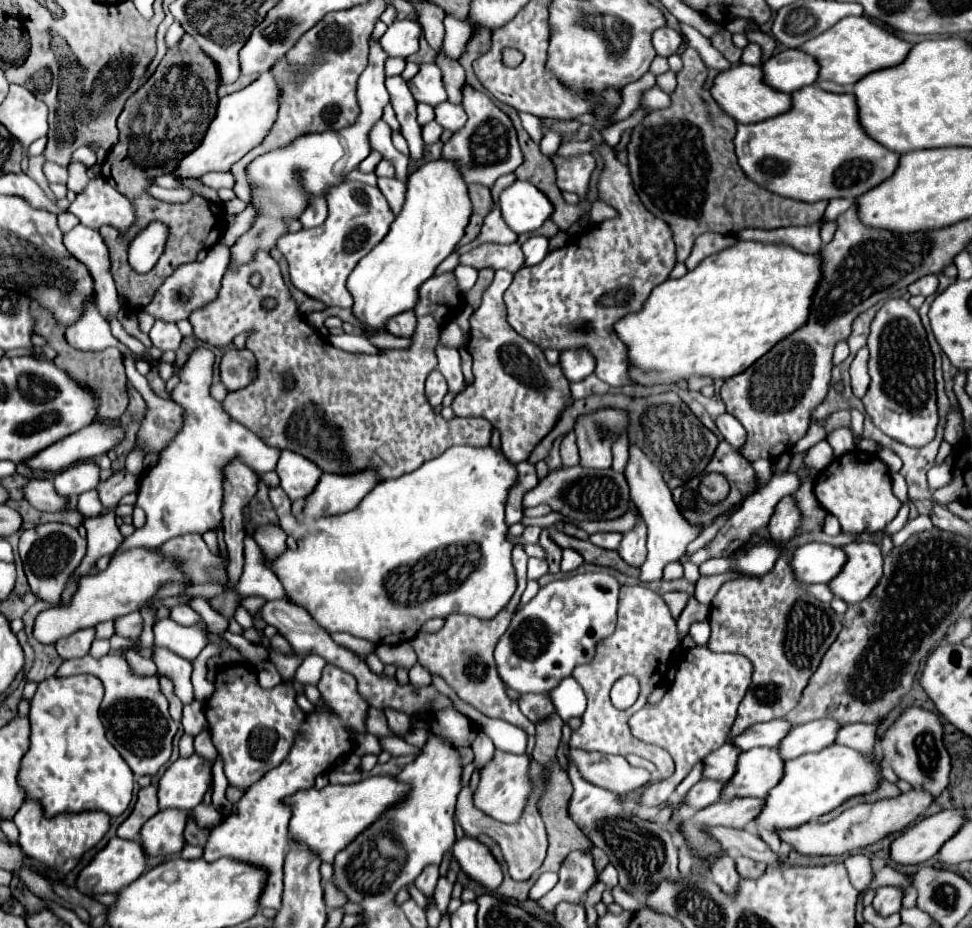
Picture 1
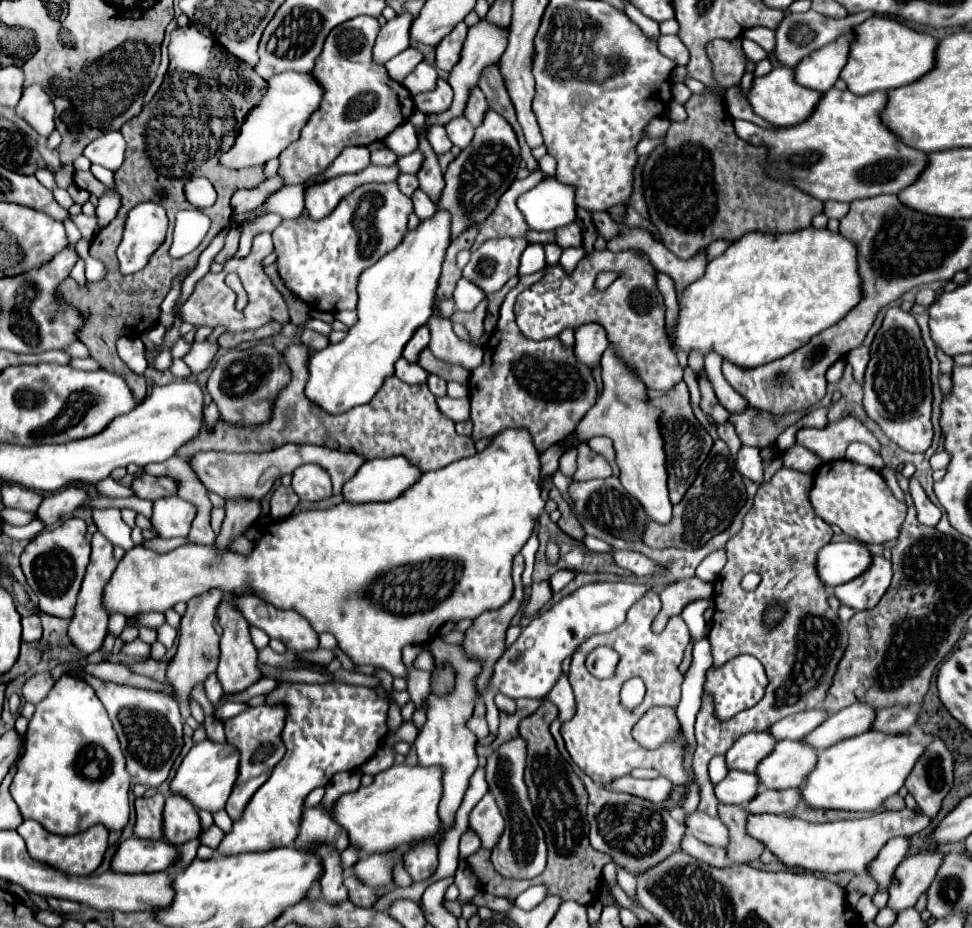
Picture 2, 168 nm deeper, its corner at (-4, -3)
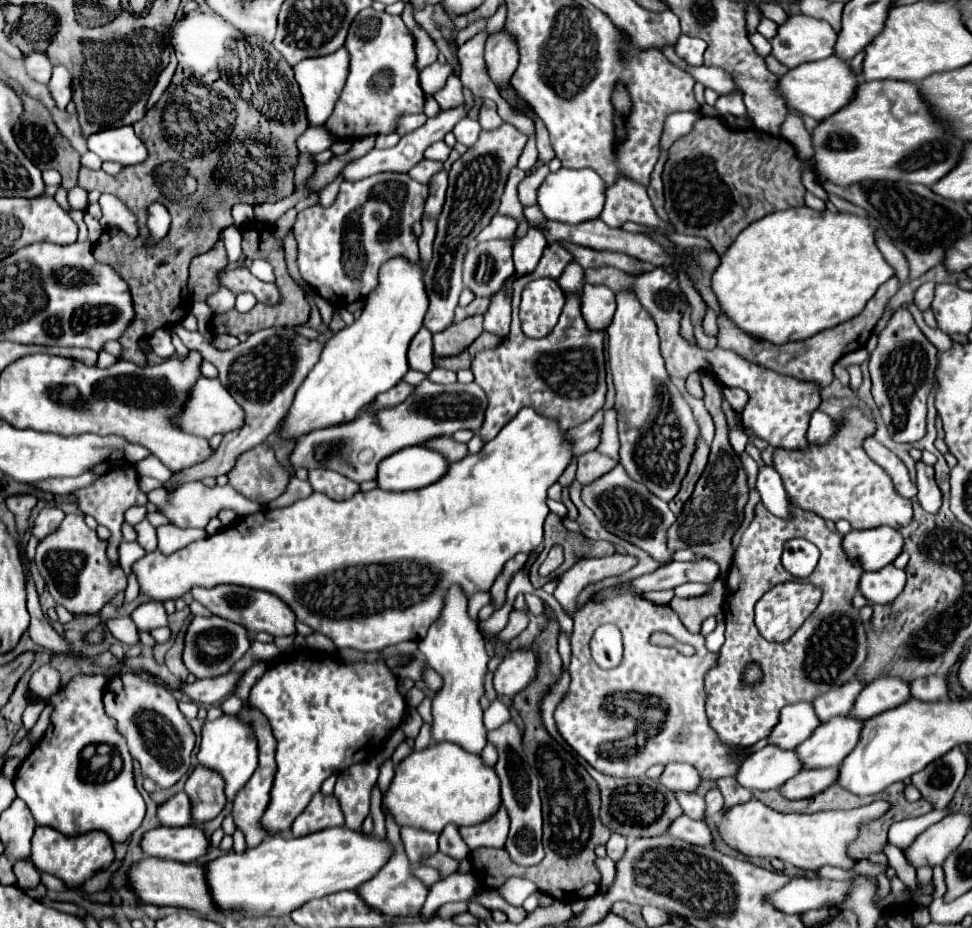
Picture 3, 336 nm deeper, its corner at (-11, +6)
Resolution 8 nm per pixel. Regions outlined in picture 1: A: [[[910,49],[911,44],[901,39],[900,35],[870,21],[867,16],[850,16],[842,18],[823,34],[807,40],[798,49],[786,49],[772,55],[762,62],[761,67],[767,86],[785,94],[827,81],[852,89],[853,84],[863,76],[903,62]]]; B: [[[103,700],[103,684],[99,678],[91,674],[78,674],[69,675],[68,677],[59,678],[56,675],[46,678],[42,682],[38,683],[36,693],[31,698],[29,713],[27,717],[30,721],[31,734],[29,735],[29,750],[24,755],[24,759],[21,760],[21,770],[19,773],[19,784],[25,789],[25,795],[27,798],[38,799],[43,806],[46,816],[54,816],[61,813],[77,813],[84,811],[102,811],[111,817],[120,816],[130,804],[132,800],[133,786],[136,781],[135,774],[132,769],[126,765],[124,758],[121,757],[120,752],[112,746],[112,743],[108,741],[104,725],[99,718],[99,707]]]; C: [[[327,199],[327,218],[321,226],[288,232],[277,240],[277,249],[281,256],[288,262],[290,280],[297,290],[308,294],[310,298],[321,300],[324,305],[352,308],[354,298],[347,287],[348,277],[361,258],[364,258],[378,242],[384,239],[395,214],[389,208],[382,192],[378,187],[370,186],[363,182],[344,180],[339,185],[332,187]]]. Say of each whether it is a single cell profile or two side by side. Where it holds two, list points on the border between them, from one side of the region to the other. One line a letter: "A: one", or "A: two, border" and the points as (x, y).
A: two, border (797, 49), (810, 54), (815, 59), (818, 72), (813, 84)
B: one
C: one

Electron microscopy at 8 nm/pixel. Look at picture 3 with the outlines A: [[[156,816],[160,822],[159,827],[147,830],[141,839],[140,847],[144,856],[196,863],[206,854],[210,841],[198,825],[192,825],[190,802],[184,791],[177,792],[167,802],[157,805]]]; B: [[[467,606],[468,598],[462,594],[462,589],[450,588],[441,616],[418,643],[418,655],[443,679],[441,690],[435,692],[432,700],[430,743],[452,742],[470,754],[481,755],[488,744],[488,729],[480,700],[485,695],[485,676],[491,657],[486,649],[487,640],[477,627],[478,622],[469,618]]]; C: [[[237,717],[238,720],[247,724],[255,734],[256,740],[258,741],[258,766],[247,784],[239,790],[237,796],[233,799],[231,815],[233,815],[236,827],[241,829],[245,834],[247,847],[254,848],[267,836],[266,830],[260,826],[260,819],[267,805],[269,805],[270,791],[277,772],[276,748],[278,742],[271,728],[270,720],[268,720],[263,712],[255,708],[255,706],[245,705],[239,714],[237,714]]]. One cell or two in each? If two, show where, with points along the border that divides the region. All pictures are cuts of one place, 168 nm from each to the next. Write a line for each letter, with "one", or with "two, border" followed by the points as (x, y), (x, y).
A: two, border (160, 825), (168, 825), (170, 827), (191, 825)
B: one
C: one

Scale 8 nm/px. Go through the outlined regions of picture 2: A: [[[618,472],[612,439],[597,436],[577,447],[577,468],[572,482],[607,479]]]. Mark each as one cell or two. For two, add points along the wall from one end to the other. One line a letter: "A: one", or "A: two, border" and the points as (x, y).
A: two, border (587, 444), (608, 462), (614, 473)

